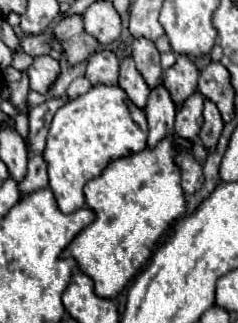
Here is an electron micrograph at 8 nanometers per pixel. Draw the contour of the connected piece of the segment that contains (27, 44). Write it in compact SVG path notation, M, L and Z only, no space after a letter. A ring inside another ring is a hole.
M37 34L37 36L25 36L19 40L21 52L29 54L29 56L41 56L41 54L49 54L51 50L51 34Z

